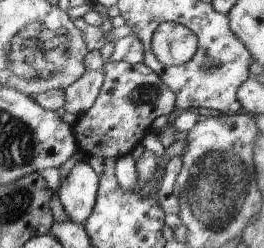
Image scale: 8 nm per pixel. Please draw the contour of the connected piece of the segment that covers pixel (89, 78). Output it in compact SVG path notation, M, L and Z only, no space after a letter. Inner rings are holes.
M103 68L100 70L86 69L86 72L76 82L64 89L64 96L66 96L64 110L78 117L82 116L82 113L86 112L98 98L104 79Z

